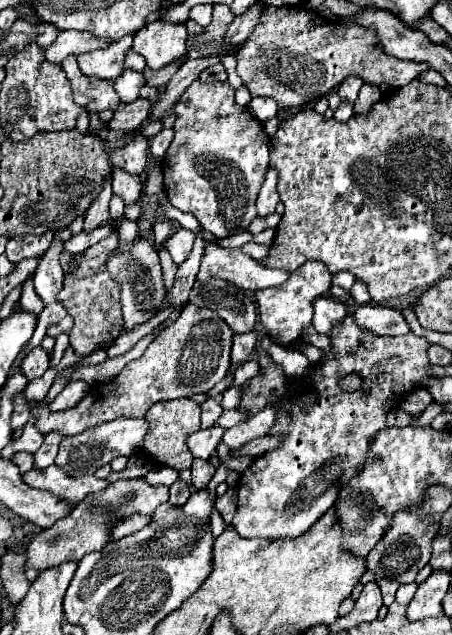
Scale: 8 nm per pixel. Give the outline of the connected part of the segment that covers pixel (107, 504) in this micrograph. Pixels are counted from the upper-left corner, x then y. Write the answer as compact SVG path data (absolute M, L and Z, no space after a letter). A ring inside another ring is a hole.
M133 478L133 480L117 480L113 482L103 494L95 494L95 498L87 498L83 506L77 506L73 514L59 520L51 528L45 528L39 532L31 542L27 544L27 566L35 570L47 570L55 568L65 560L79 562L85 554L101 550L109 542L109 528L115 524L115 518L121 518L123 514L153 514L153 510L167 502L169 488L167 486L149 486L145 478Z

